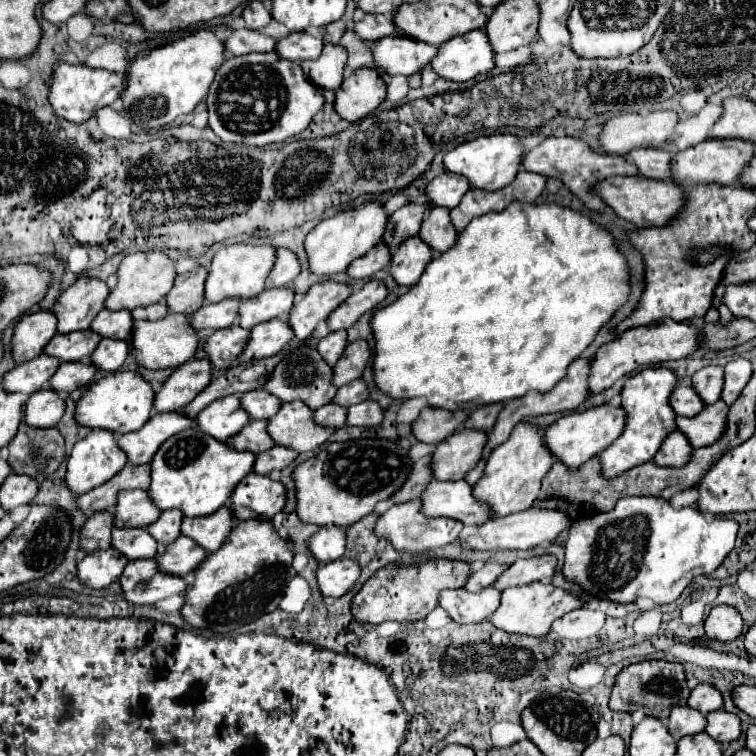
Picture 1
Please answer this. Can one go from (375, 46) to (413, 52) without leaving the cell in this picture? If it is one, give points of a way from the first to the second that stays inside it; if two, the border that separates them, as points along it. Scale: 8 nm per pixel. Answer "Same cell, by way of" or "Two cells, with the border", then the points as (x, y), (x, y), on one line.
Same cell, by way of (394, 54)

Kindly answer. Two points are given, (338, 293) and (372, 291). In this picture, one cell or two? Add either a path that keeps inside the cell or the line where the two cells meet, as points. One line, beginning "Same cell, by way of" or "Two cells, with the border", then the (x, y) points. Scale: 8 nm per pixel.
Two cells, with the border (327, 319), (330, 313), (342, 305), (355, 291)

